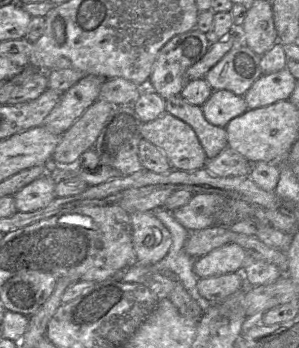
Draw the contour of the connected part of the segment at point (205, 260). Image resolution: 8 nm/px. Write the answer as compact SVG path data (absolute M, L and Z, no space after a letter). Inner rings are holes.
M229 243L197 258L193 270L198 278L242 272L248 258L244 248L236 243Z

